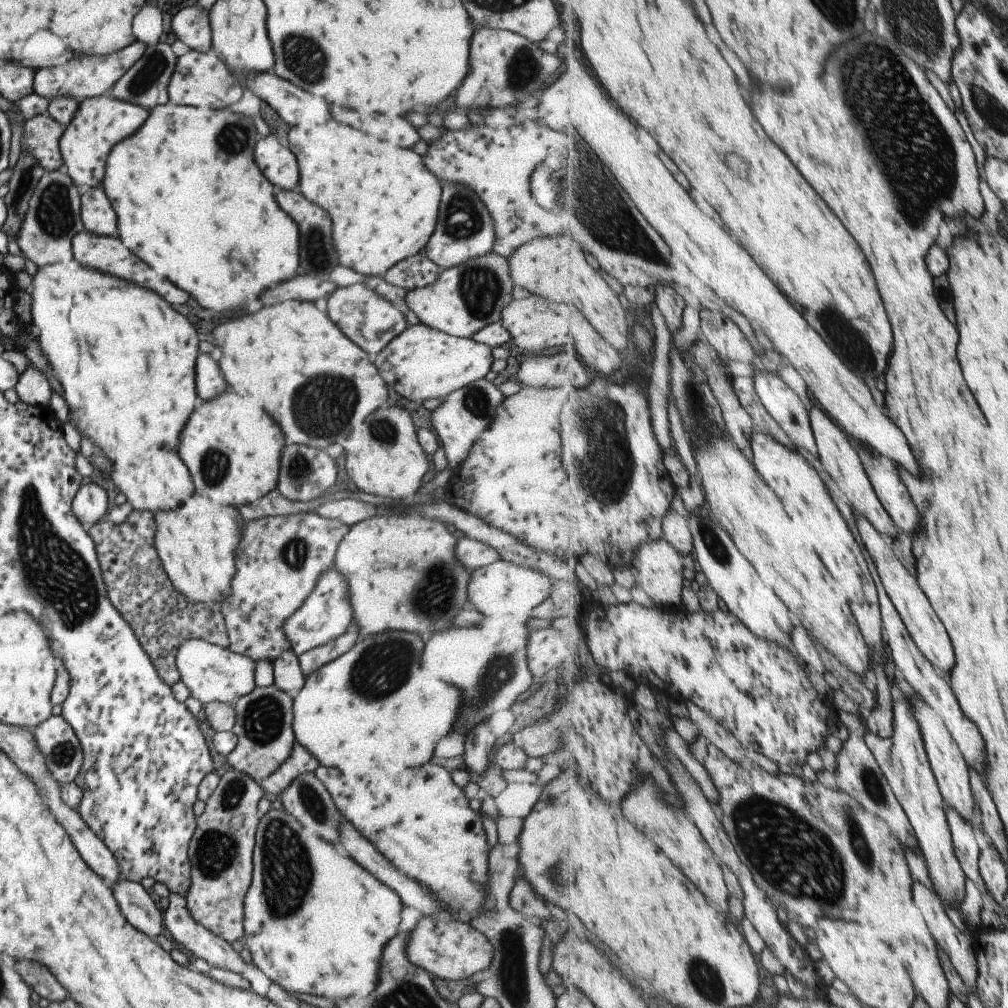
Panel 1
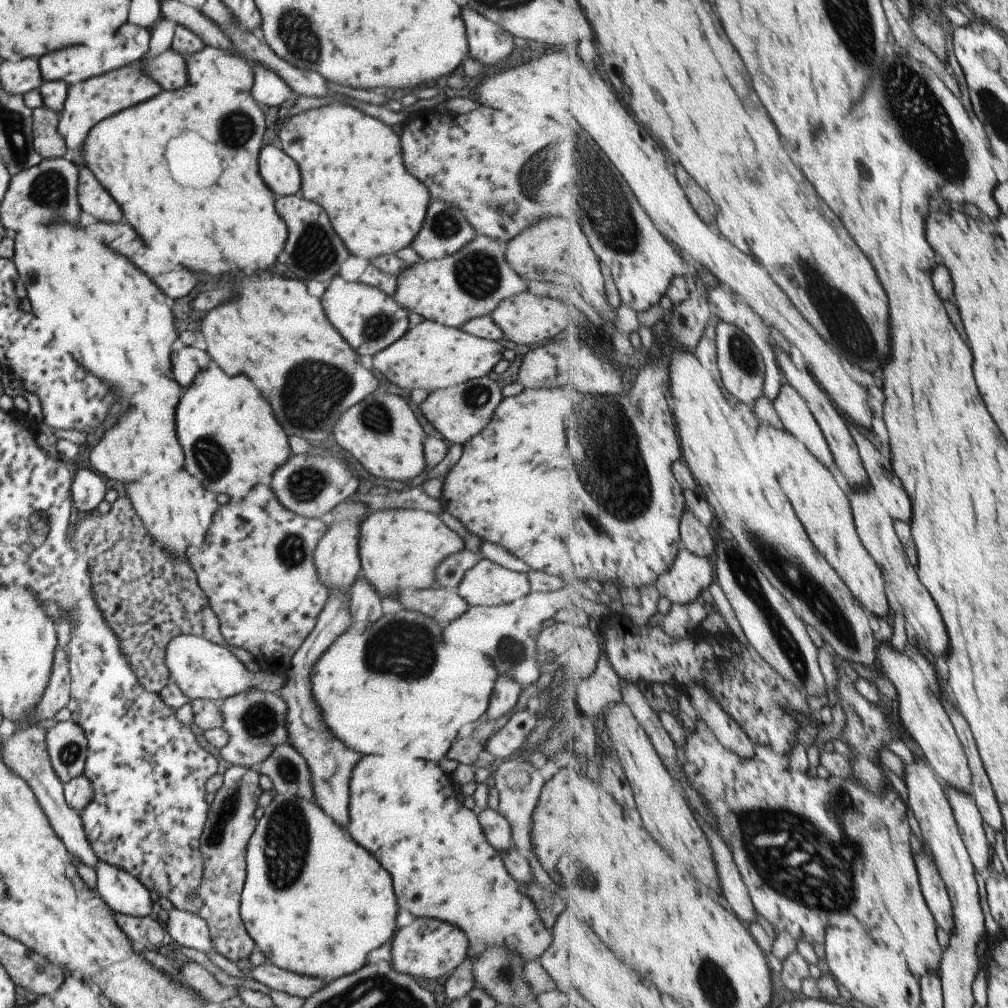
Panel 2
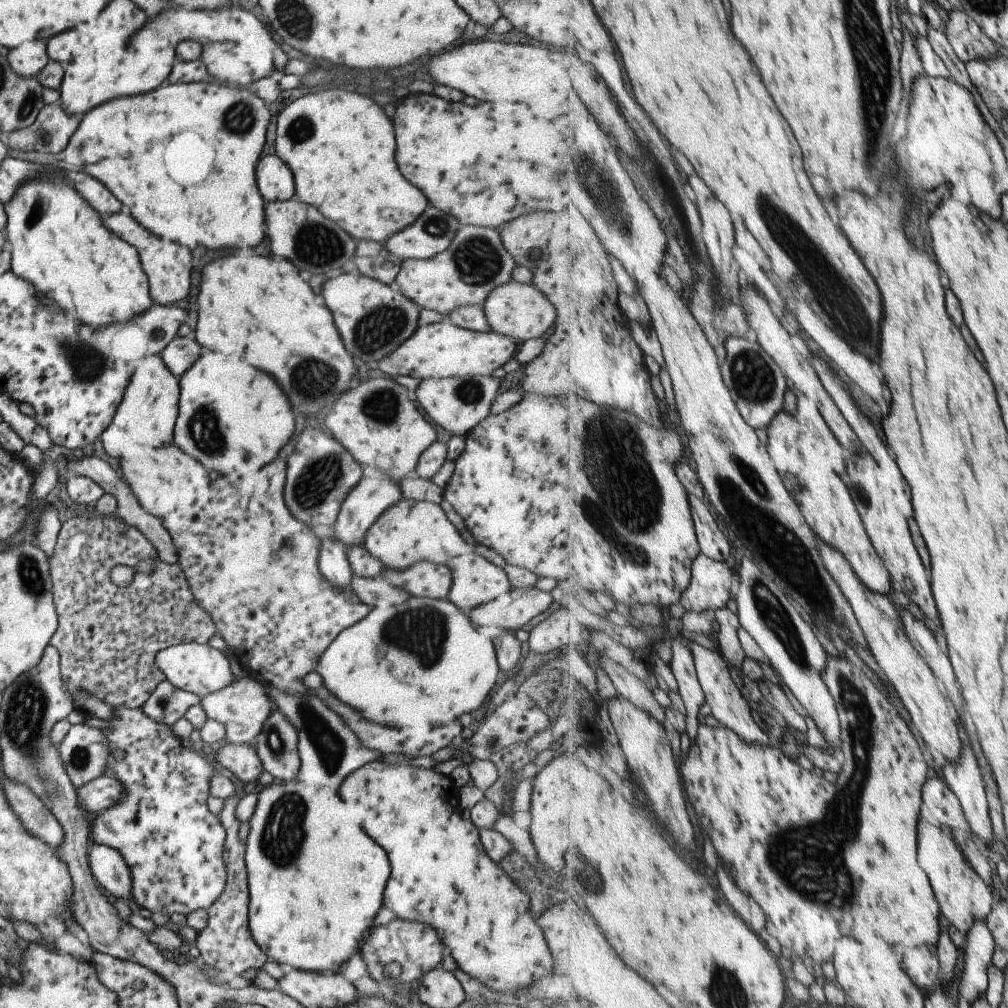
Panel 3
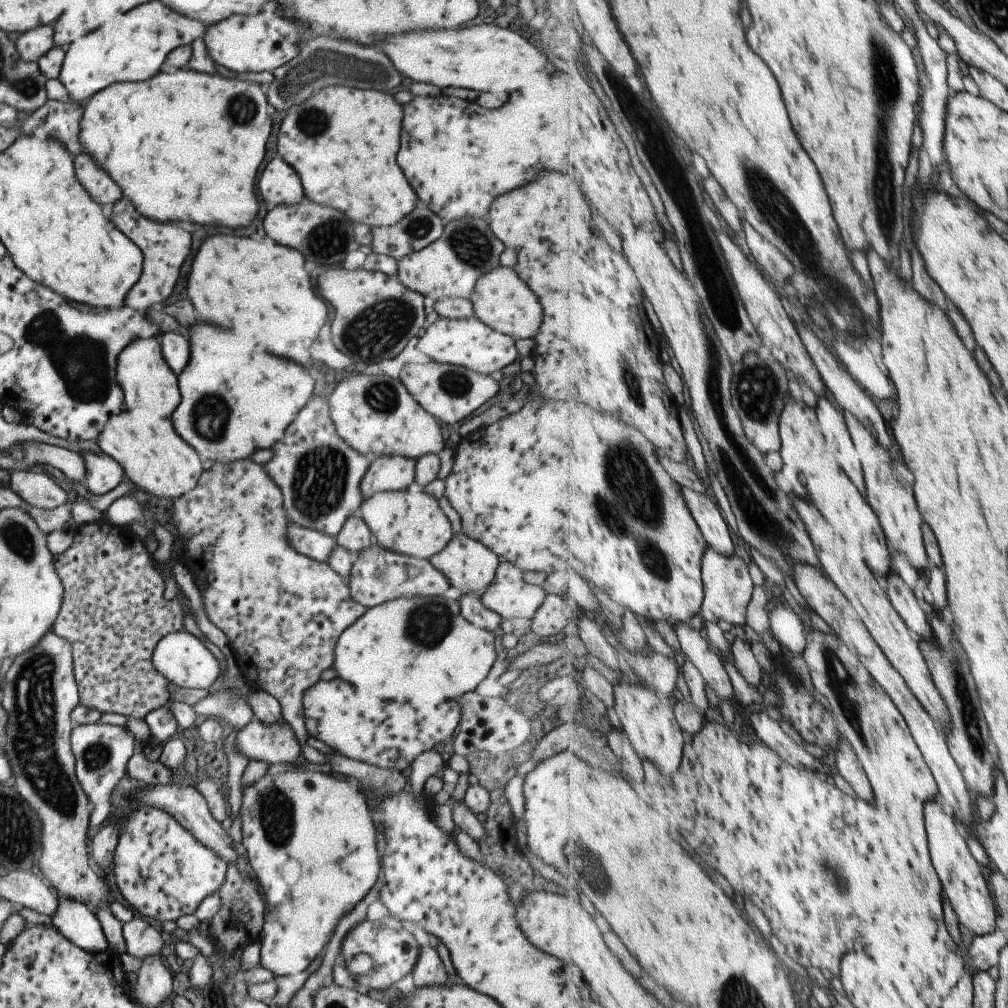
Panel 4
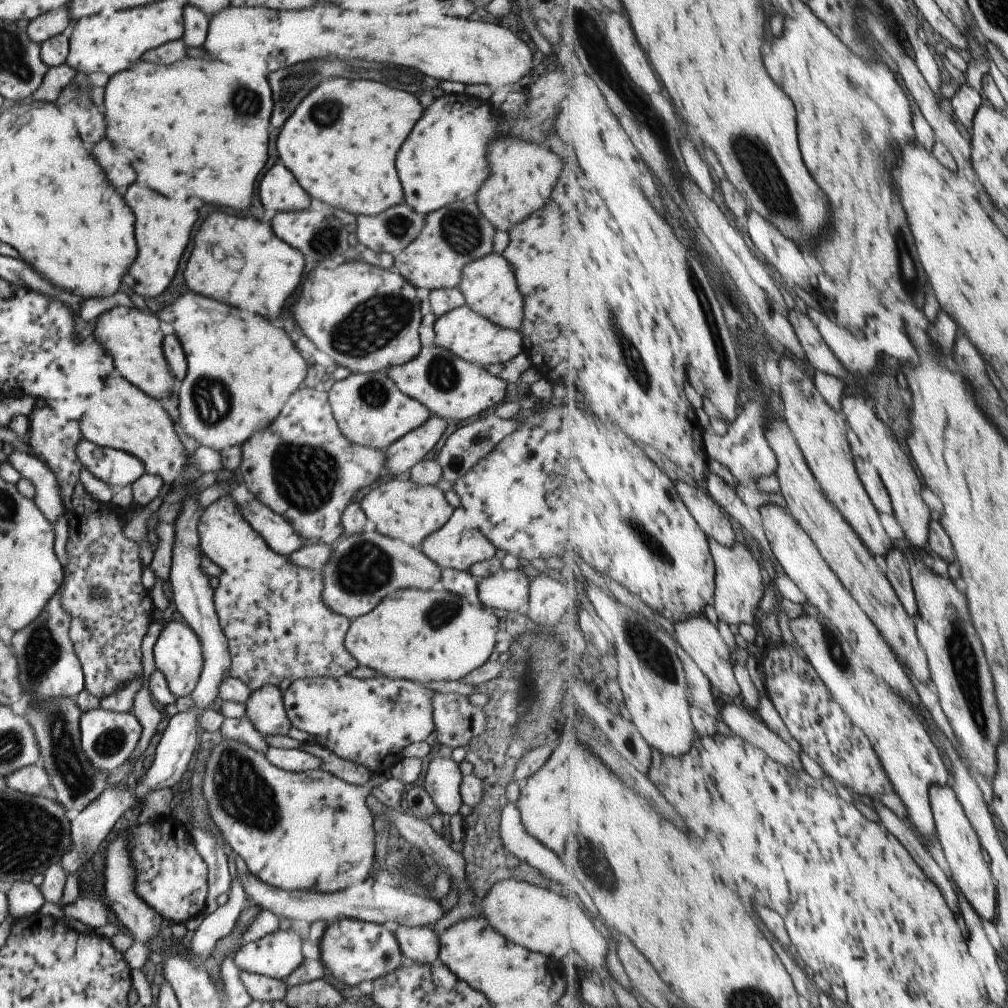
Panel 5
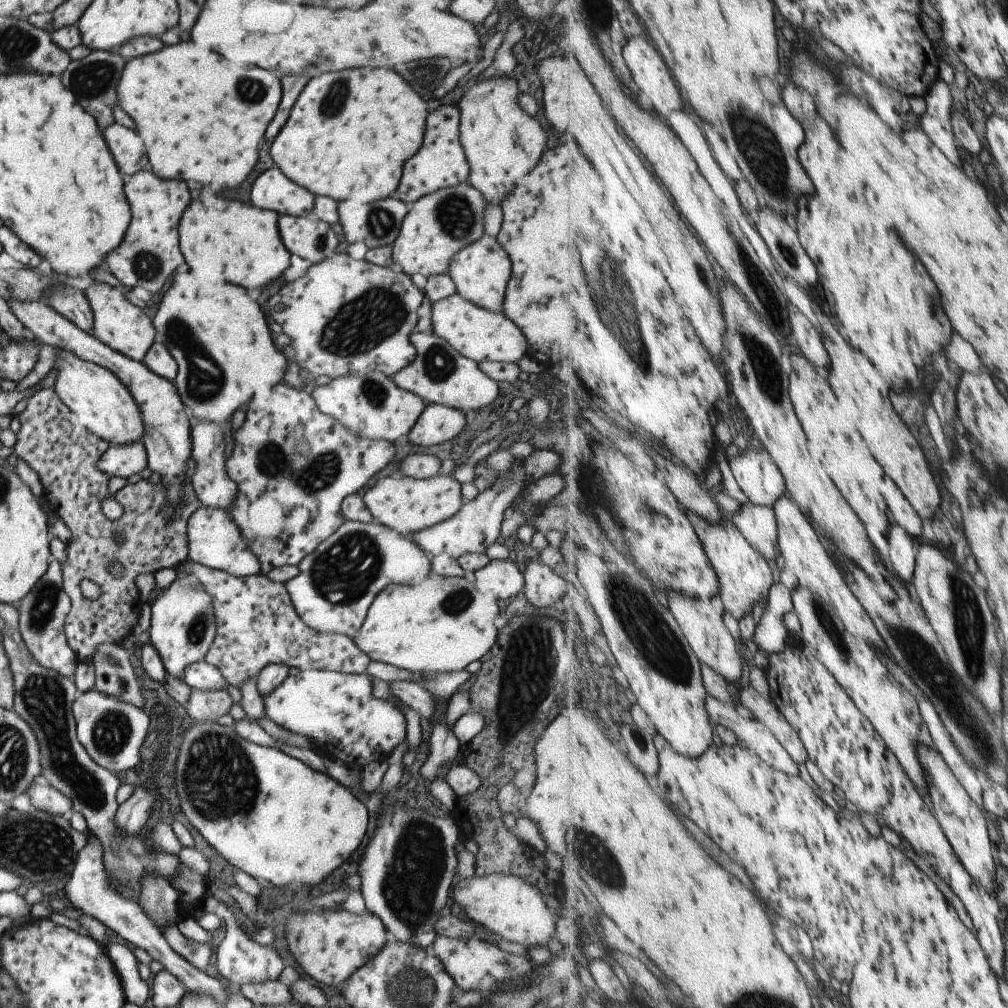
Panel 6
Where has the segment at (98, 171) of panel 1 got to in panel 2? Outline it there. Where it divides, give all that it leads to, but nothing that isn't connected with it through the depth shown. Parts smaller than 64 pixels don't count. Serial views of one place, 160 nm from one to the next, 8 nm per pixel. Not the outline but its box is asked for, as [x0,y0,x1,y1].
[57,61,161,167]

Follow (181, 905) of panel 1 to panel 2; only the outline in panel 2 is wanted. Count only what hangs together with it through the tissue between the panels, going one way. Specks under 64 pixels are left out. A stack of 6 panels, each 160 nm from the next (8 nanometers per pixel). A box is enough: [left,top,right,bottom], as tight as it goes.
[164,908,327,1000]

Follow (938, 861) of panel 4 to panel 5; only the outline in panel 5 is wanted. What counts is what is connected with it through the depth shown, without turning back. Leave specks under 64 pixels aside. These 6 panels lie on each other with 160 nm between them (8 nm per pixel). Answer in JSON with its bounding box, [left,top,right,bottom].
[931,784,998,922]

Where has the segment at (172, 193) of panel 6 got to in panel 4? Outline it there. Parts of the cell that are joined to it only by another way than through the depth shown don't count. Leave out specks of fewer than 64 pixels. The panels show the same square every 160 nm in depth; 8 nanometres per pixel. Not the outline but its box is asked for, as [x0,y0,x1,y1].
[109,198,191,312]

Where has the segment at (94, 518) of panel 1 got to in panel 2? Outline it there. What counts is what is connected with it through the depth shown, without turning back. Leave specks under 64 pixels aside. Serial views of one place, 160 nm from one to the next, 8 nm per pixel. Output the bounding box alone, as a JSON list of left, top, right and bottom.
[70,468,106,514]

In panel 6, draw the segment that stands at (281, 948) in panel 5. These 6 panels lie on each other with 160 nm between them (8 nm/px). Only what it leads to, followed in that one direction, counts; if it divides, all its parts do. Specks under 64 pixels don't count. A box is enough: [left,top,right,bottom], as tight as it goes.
[200,895,284,988]

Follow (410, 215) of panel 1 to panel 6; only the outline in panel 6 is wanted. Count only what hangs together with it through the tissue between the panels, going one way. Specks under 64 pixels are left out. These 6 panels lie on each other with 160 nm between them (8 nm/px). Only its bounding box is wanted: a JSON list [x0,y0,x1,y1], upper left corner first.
[269,68,425,202]

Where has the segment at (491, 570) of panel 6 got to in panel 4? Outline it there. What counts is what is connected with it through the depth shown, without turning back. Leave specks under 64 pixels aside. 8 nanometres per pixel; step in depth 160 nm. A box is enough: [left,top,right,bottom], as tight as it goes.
[481,583,548,619]

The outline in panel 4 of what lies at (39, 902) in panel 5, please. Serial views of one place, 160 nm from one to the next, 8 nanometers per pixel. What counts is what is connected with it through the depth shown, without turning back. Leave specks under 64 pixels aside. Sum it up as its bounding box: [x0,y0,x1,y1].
[51,894,108,953]

